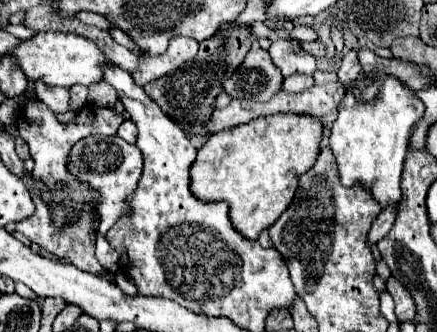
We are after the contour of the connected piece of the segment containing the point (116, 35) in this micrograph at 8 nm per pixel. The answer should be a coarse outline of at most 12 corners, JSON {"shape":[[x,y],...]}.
{"shape":[[108,30],[116,42],[140,57],[137,46],[122,30]]}

